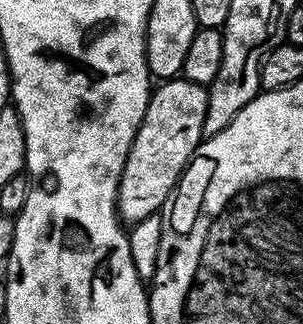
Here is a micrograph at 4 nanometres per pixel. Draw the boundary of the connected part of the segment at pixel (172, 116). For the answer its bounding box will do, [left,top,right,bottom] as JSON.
[117,79,207,223]

